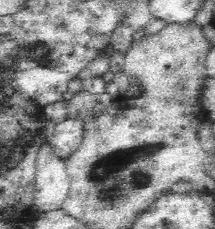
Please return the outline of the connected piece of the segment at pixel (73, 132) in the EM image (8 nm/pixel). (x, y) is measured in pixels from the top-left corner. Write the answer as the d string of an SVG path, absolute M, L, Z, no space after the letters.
M66 118L55 124L55 131L47 138L47 144L52 149L54 156L66 160L82 140L84 121L78 118Z

